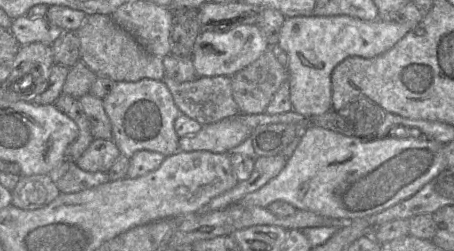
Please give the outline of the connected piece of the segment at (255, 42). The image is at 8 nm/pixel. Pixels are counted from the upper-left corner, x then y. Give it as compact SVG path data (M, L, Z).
M256 24L229 30L201 30L192 49L192 62L198 77L232 76L256 61L268 48L266 38Z

